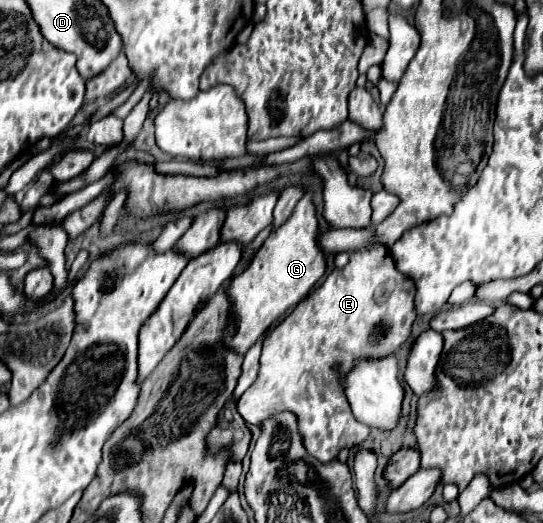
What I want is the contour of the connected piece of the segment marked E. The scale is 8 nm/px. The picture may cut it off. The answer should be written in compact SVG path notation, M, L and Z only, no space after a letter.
M373 247L371 251L353 253L351 261L341 271L331 271L323 285L317 287L309 299L299 303L299 307L295 307L285 323L265 339L259 377L237 401L239 415L247 423L261 427L263 421L267 421L271 415L277 415L277 411L291 411L299 419L299 435L303 435L303 447L307 447L307 453L323 463L337 459L341 449L359 449L371 435L371 429L363 423L355 423L343 391L343 377L359 361L389 357L405 345L417 319L413 297L415 283L397 271L387 247Z

